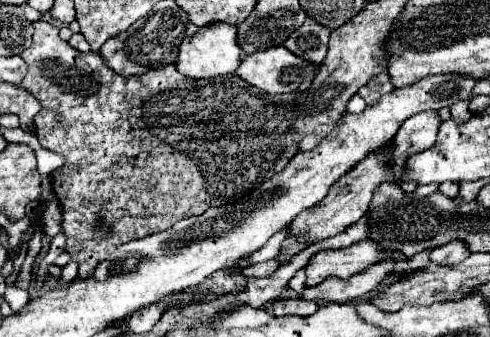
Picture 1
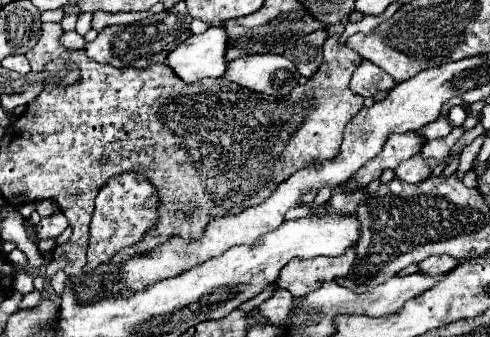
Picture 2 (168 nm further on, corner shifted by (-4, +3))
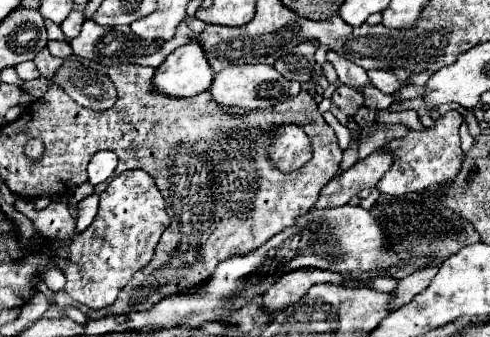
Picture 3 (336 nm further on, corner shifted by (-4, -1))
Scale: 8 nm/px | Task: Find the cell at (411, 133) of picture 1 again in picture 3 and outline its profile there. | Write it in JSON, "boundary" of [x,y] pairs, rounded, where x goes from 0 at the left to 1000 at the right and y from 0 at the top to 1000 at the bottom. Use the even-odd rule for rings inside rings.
{"boundary":[[[792,442],[763,448],[747,472],[731,478],[722,496],[702,507],[702,519],[678,531],[653,573],[653,591],[645,602],[649,620],[678,620],[706,608],[718,585],[727,585],[739,561],[759,561],[780,519],[800,496],[804,454]]]}

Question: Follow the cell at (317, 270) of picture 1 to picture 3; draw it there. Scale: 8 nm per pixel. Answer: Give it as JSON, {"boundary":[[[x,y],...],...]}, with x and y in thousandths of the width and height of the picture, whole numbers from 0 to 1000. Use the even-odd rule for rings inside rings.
{"boundary":[[[604,798],[600,810],[584,810],[584,822],[571,822],[535,875],[535,905],[547,923],[584,917],[588,905],[600,905],[612,881],[620,881],[637,846],[661,840],[661,834],[698,846],[702,816],[698,810],[665,810],[657,798]]]}

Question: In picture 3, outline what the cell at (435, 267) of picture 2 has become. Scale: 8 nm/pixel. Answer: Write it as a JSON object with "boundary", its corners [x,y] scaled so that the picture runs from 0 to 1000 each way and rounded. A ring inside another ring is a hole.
{"boundary":[[[873,786],[873,792],[865,792],[865,798],[845,804],[841,816],[824,822],[824,828],[812,840],[812,858],[804,864],[804,881],[812,881],[812,905],[804,905],[804,917],[812,917],[812,911],[824,905],[824,899],[837,899],[845,875],[861,869],[861,864],[878,846],[878,834],[886,828],[890,804],[894,804],[890,786]]]}

